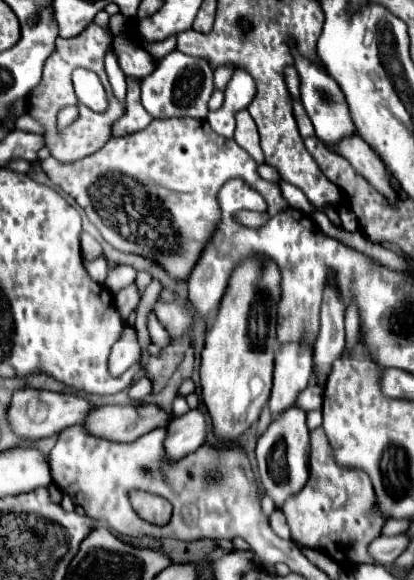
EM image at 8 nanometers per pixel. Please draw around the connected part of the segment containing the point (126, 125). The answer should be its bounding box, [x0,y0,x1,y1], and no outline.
[113,79,151,135]

